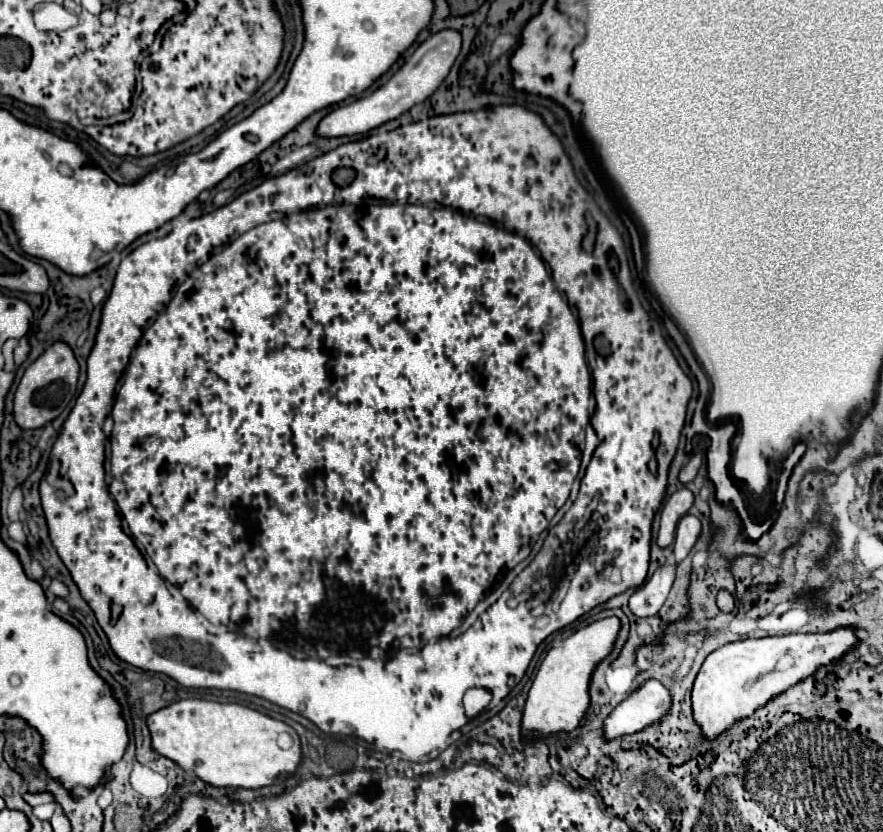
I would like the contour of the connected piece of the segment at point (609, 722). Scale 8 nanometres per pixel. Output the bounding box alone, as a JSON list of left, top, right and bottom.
[602,679,670,741]

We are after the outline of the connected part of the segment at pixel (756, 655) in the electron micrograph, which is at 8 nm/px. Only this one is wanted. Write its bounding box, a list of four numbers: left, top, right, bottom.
[692,627,856,739]

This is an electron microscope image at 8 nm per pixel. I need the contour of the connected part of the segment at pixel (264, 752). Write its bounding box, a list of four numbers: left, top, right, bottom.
[146,697,302,789]

